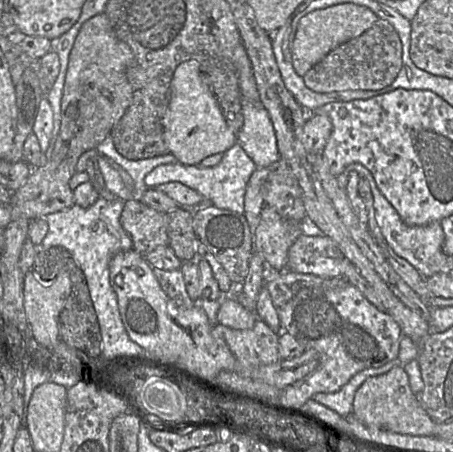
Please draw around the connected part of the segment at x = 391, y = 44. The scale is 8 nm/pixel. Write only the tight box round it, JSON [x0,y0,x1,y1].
[302,19,402,93]

